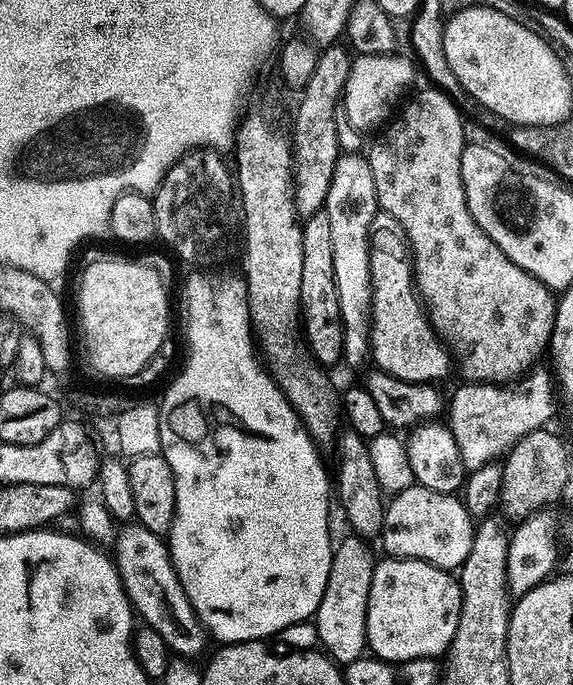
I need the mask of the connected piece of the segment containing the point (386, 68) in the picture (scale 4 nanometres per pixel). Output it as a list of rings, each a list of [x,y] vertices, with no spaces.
[[[400,52],[359,55],[353,59],[342,97],[342,112],[352,127],[358,130],[381,127],[391,117],[392,108],[397,107],[396,102],[416,76],[417,67],[411,60]]]

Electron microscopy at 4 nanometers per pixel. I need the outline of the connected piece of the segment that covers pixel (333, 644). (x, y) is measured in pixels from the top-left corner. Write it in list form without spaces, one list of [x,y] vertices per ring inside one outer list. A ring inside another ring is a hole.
[[[355,534],[343,537],[335,545],[326,590],[314,617],[323,649],[342,666],[356,661],[367,647],[369,590],[376,565],[376,558],[373,558],[367,546],[367,541]]]

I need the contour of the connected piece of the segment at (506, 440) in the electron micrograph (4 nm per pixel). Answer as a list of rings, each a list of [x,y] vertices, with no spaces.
[[[539,368],[531,373],[533,376],[525,384],[524,392],[511,392],[511,387],[508,386],[464,382],[453,394],[452,401],[449,404],[447,401],[446,423],[454,434],[454,442],[458,442],[458,454],[460,461],[464,463],[465,473],[491,463],[499,451],[502,454],[507,453],[526,434],[549,423],[547,420],[552,416],[554,384],[550,379],[549,369]]]

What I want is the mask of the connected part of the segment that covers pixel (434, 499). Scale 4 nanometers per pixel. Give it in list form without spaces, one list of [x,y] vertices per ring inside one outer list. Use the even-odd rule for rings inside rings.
[[[415,483],[411,488],[402,490],[387,501],[382,541],[384,540],[384,548],[388,551],[385,553],[389,557],[425,560],[428,564],[445,570],[456,570],[470,554],[473,535],[474,518],[468,513],[468,507],[464,505],[463,499],[459,495],[430,490]]]

